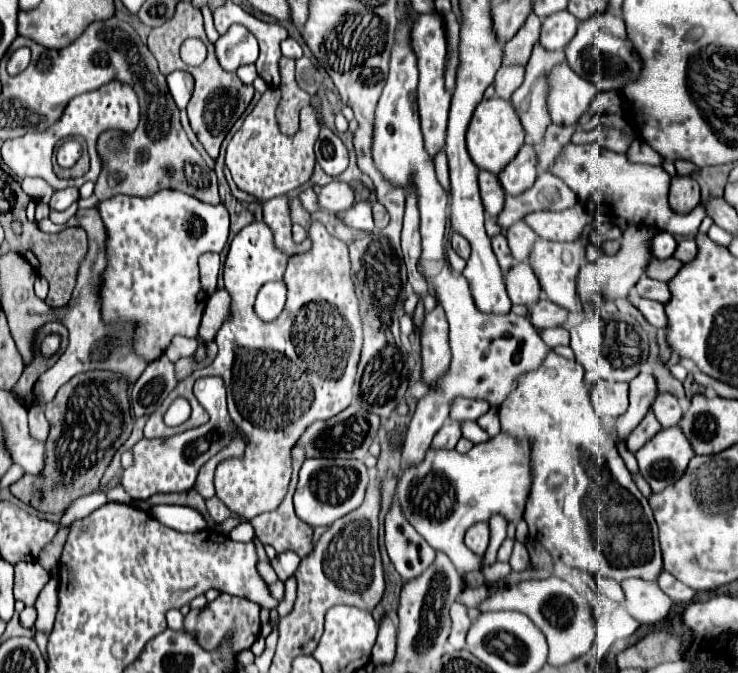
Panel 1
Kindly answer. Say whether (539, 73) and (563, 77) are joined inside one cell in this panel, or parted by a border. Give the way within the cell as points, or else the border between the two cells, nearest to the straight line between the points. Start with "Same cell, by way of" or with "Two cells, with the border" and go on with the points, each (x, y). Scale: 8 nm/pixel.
Two cells, with the border (552, 124), (547, 101), (548, 96), (550, 96), (550, 76), (554, 72), (554, 68), (566, 62)

